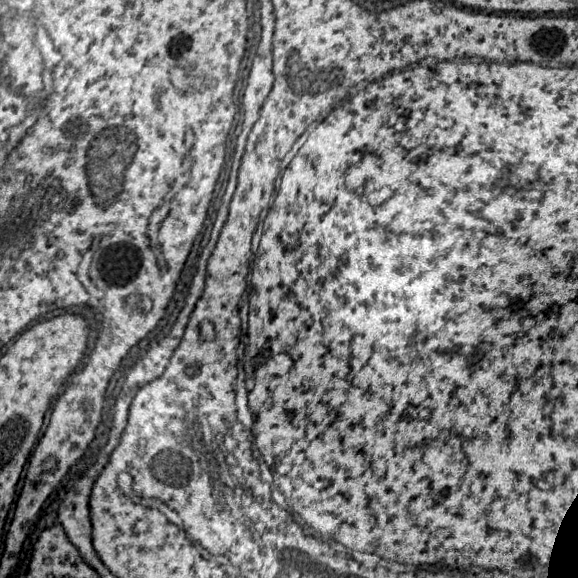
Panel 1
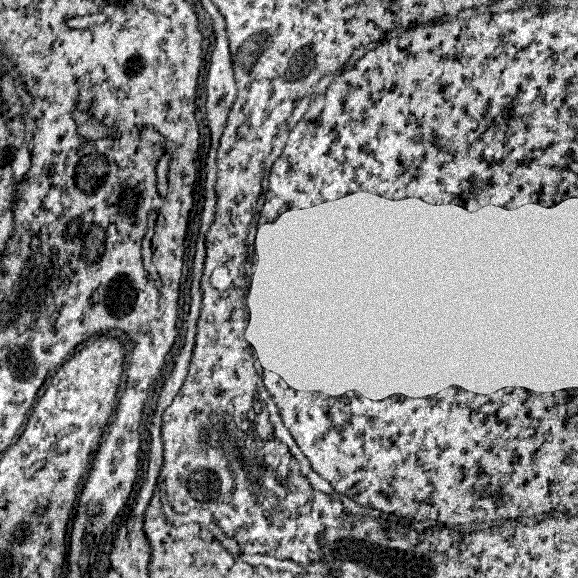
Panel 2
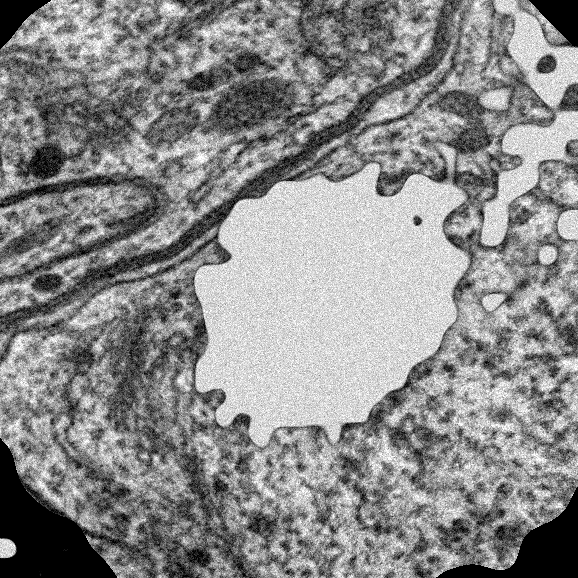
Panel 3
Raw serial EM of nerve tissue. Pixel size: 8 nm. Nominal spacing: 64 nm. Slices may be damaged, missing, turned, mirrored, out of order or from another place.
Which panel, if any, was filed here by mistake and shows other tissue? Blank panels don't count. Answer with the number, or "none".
none

